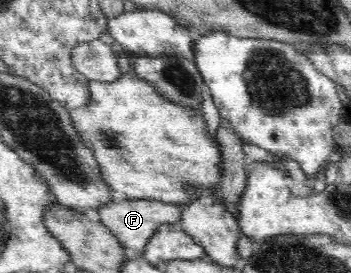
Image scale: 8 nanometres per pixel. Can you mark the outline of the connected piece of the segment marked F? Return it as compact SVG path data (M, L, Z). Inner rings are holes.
M123 198L122 200L114 200L111 204L105 205L97 211L99 213L98 220L109 228L124 248L132 248L139 255L142 255L149 239L156 233L157 229L162 225L179 225L184 209L182 205L161 202L161 200Z

